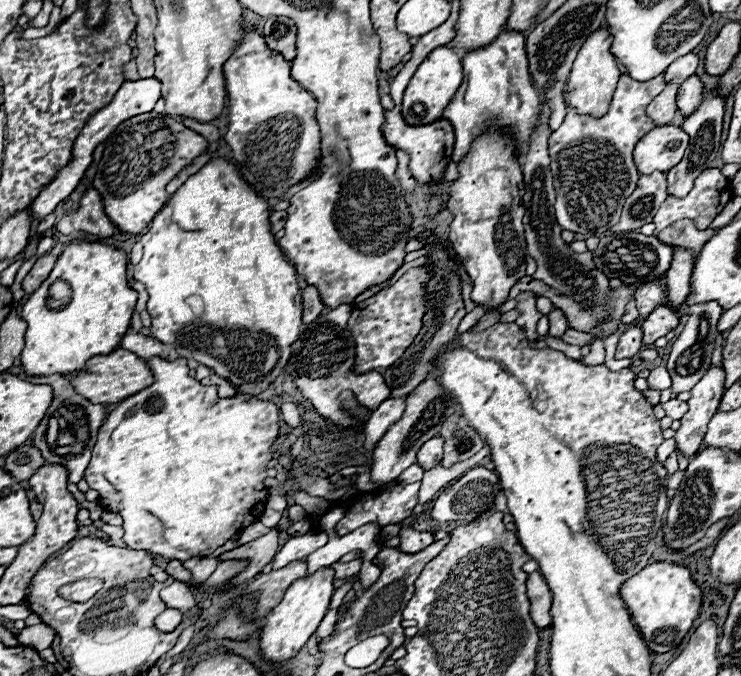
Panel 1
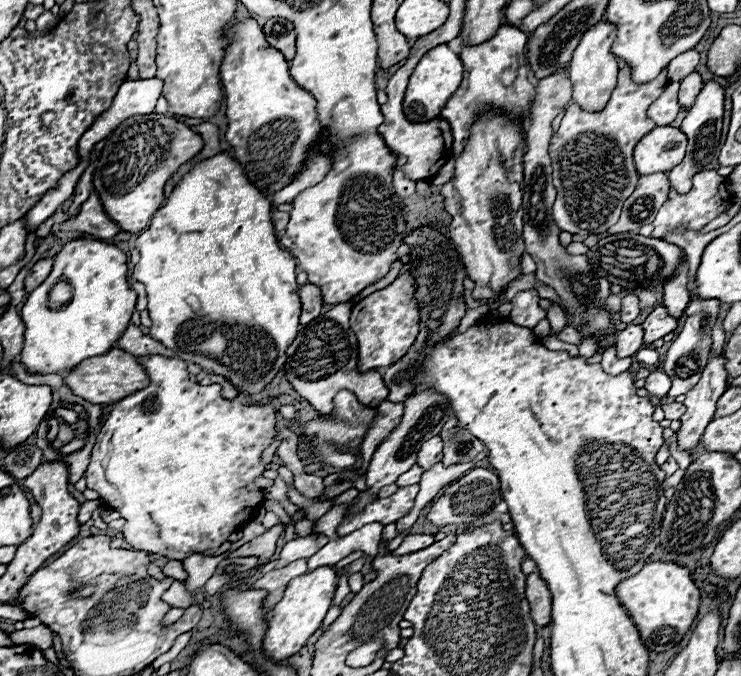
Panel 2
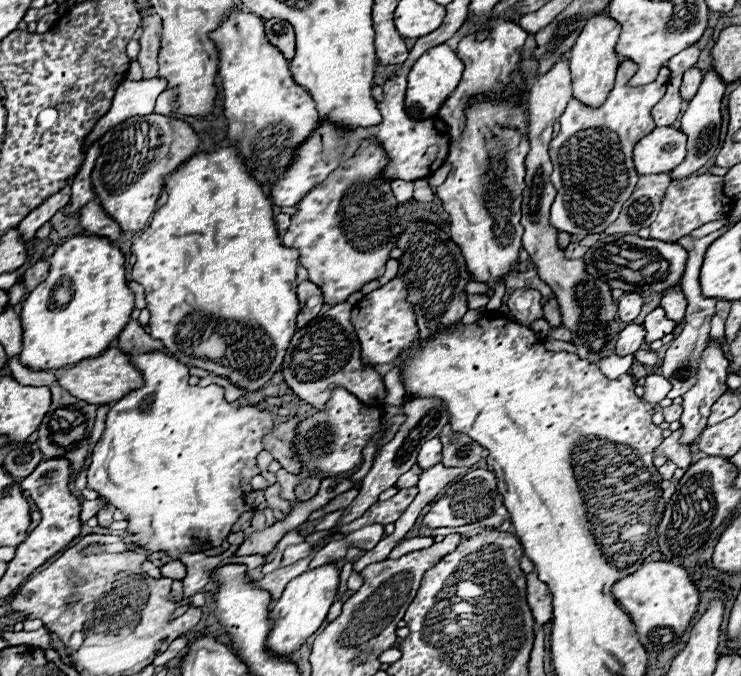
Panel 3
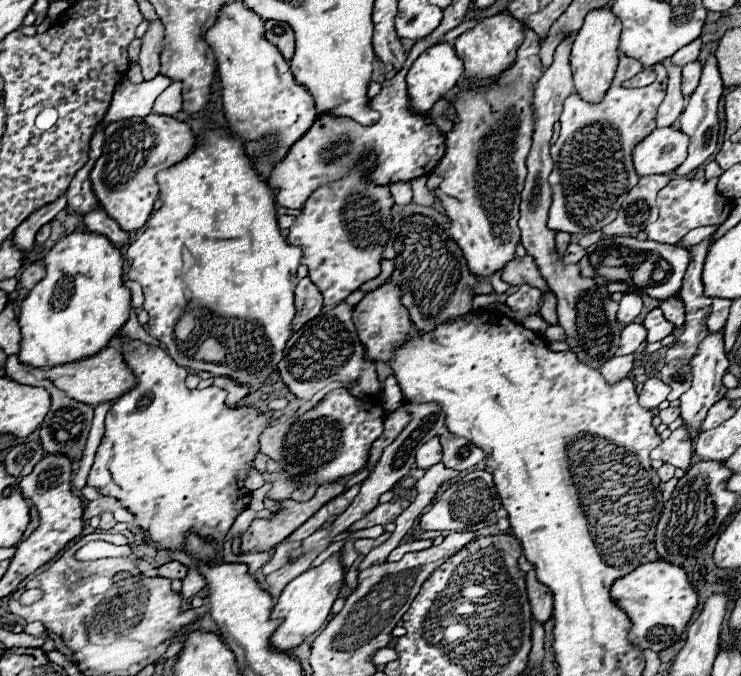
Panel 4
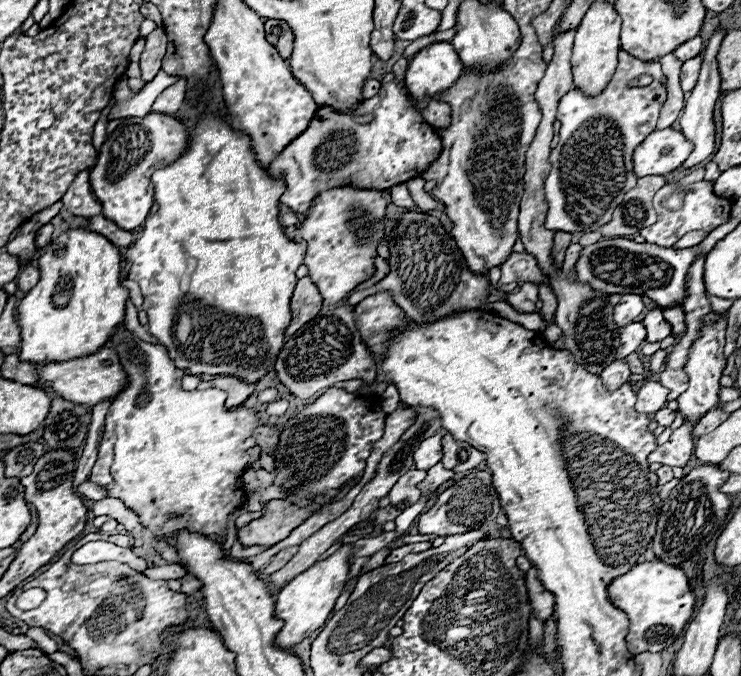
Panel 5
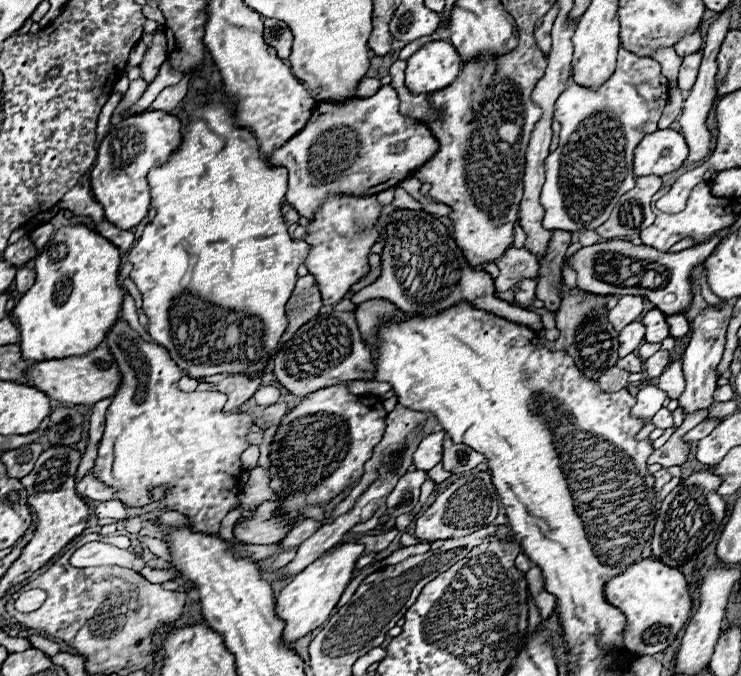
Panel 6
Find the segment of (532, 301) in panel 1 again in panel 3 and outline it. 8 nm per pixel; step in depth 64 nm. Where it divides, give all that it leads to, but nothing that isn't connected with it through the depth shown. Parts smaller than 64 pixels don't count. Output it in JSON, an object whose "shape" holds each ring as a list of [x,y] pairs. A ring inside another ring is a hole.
{"shape":[[[520,288],[508,298],[506,304],[510,308],[510,316],[514,318],[514,322],[518,322],[522,326],[528,326],[536,318],[542,318],[542,304],[540,304],[540,300],[542,300],[542,296],[540,296],[538,290]]]}

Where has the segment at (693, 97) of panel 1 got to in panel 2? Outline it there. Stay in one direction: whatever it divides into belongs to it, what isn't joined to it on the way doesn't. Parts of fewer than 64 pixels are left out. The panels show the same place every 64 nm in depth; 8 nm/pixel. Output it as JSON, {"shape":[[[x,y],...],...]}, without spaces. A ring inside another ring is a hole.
{"shape":[[[692,72],[688,74],[684,80],[682,80],[682,86],[680,86],[680,94],[678,94],[678,102],[688,108],[694,100],[696,100],[696,94],[700,92],[700,86],[702,86],[702,78],[698,72]]]}

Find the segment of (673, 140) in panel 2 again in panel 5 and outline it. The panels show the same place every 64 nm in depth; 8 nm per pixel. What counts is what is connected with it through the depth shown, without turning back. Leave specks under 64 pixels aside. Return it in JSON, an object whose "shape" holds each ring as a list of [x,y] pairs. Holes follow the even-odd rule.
{"shape":[[[672,128],[654,130],[634,150],[636,176],[664,176],[682,166],[692,152],[684,134]]]}

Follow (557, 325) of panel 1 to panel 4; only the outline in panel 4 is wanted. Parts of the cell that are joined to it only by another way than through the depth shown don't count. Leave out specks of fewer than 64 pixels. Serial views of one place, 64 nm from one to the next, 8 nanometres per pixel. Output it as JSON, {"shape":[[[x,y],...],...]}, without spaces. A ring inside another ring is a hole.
{"shape":[[[546,292],[546,294],[542,296],[540,316],[542,316],[548,324],[556,324],[556,296],[554,296],[552,292]]]}

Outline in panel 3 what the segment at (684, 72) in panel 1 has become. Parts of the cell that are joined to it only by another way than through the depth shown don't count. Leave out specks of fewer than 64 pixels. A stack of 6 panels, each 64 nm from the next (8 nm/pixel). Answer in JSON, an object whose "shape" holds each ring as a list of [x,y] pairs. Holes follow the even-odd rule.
{"shape":[[[692,44],[686,50],[672,56],[668,62],[668,68],[672,74],[684,74],[684,70],[688,70],[688,66],[694,66],[698,62],[698,56],[700,56],[700,50],[696,44]]]}

